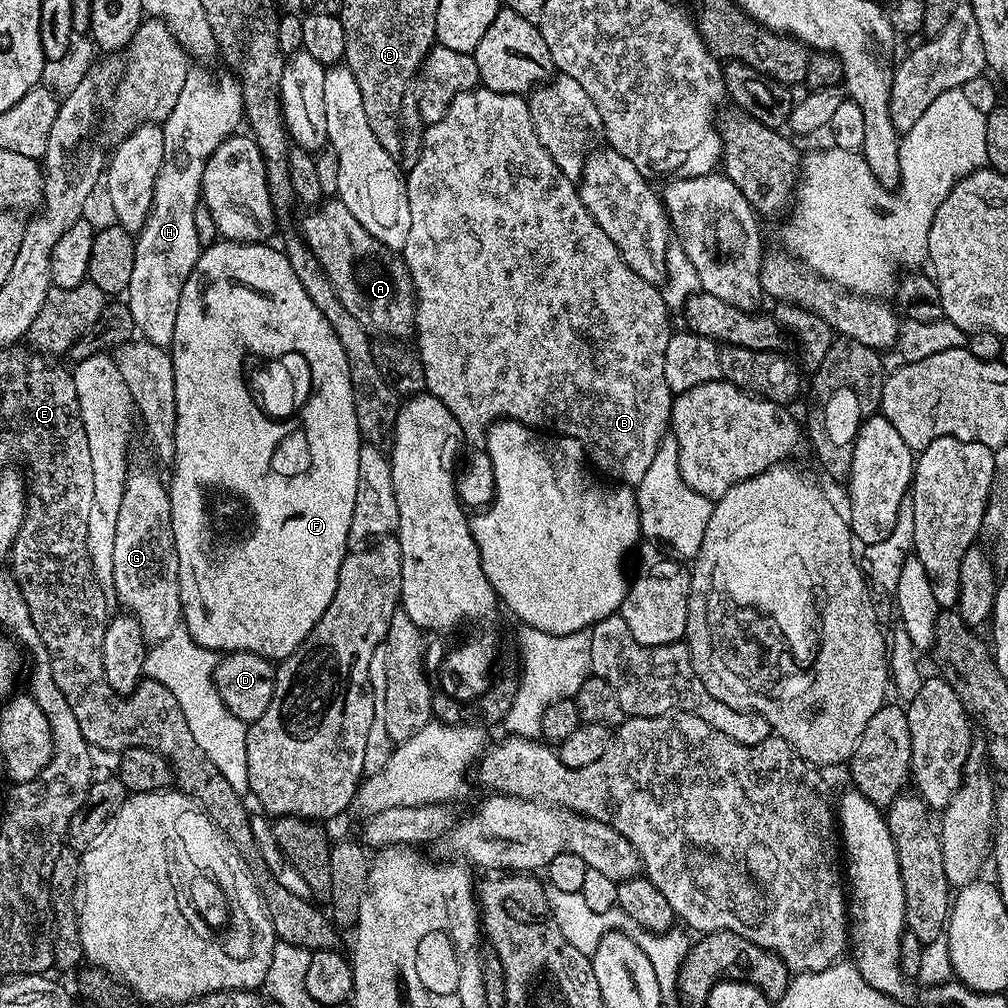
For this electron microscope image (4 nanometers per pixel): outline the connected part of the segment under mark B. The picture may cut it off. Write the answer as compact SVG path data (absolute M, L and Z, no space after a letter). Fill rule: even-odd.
M477 86L470 89L469 92L458 94L454 98L454 102L450 102L450 110L446 110L446 118L442 118L442 122L434 122L425 127L422 154L418 158L418 162L414 162L414 166L407 169L406 172L408 197L410 198L410 234L406 238L406 246L402 249L403 258L410 270L410 278L416 291L416 326L414 329L416 344L414 343L414 348L419 355L426 374L425 389L431 396L438 398L438 402L442 402L442 406L446 406L446 410L450 410L450 414L454 414L454 418L460 427L460 435L467 443L469 440L472 444L483 445L488 435L488 429L496 421L517 420L519 424L526 424L530 428L547 430L552 434L569 436L579 440L584 445L591 467L597 473L605 472L609 476L605 476L609 481L619 482L624 486L635 486L642 482L642 478L646 478L646 470L650 470L650 462L654 462L654 454L658 452L658 446L665 436L669 435L672 423L672 401L674 399L674 393L670 390L670 386L666 386L666 378L664 377L666 374L666 346L672 337L674 325L668 321L670 310L664 301L663 291L659 287L655 288L652 285L663 285L668 278L666 254L670 247L670 241L668 241L668 236L670 240L670 225L668 214L664 210L664 201L658 195L657 189L655 192L648 185L647 178L649 179L641 168L634 166L634 162L630 162L630 158L622 158L622 154L618 154L613 148L596 146L589 151L587 158L584 160L584 169L578 181L578 187L580 187L579 196L576 193L577 185L570 178L566 178L566 174L562 174L562 170L558 170L558 166L554 166L554 158L550 158L550 154L546 154L546 146L542 146L542 142L538 142L538 134L534 134L534 122L530 118L528 101L523 95L502 94L483 86Z

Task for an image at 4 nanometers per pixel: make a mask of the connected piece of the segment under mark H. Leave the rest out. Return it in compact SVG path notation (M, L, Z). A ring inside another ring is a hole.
M189 67L182 94L178 94L178 103L162 121L162 170L158 170L158 178L154 184L152 209L136 236L134 274L130 274L126 293L128 312L132 315L135 331L159 348L167 349L171 345L174 338L174 322L178 322L178 302L182 298L182 286L186 286L186 278L190 278L202 251L194 227L194 212L195 207L202 202L200 191L206 162L215 152L220 151L220 143L233 135L239 129L236 128L239 124L241 127L244 123L244 103L239 79L232 75L220 76L216 80L204 68Z

